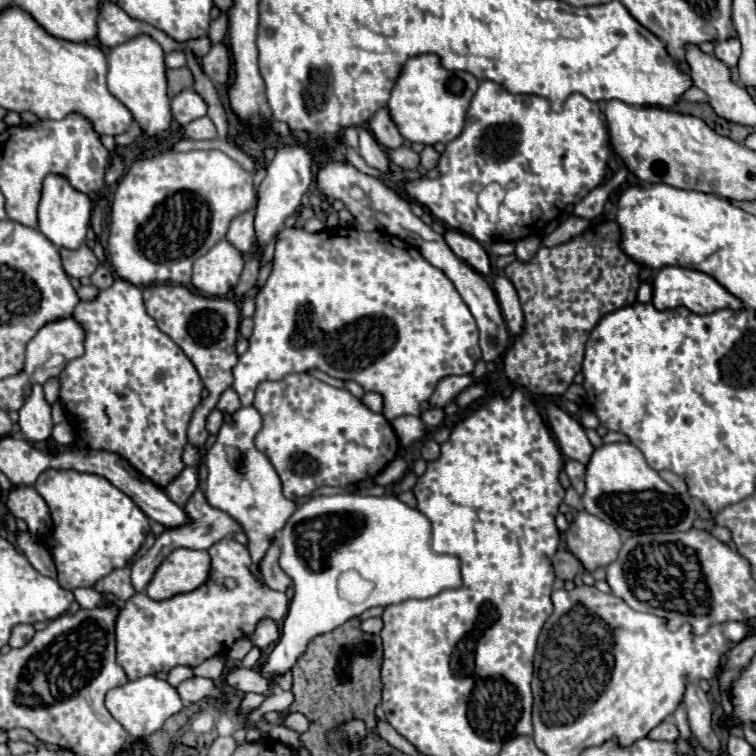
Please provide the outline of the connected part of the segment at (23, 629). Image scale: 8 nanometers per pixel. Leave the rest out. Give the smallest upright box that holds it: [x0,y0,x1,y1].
[10,625,34,647]

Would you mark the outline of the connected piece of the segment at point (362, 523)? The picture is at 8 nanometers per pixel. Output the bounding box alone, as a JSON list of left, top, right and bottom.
[260,493,462,683]

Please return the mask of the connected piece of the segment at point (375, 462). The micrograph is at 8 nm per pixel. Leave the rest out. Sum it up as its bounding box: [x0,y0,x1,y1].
[254,373,398,499]

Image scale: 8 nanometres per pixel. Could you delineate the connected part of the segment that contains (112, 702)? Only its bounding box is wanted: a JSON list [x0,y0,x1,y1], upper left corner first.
[106,675,182,737]

